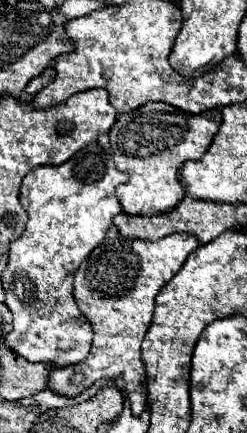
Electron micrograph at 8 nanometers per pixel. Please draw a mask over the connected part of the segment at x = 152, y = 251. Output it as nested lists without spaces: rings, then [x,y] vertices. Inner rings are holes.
[[[172,233],[158,241],[124,239],[118,235],[96,247],[74,275],[76,303],[94,329],[92,349],[84,361],[72,367],[52,369],[50,389],[66,397],[76,397],[98,379],[120,379],[128,393],[132,413],[140,415],[148,399],[140,343],[150,327],[154,299],[198,245],[198,239],[190,233]]]

